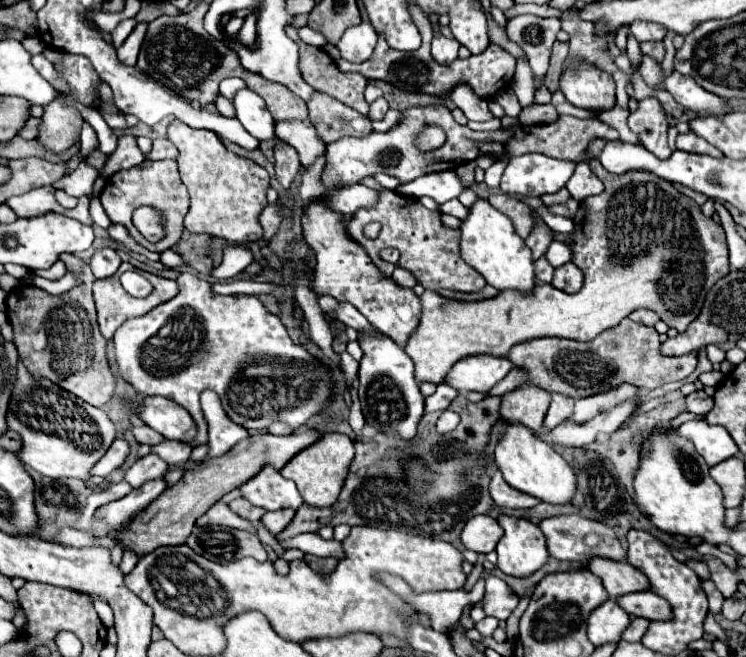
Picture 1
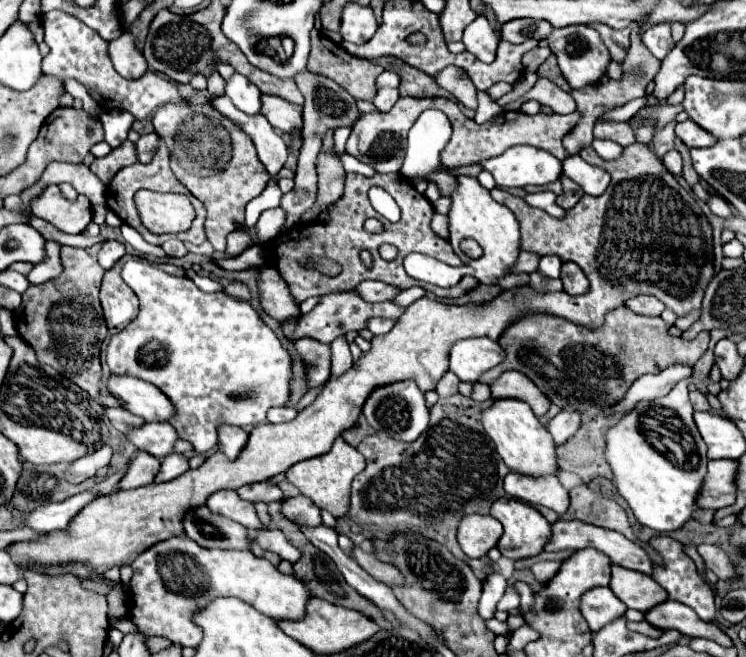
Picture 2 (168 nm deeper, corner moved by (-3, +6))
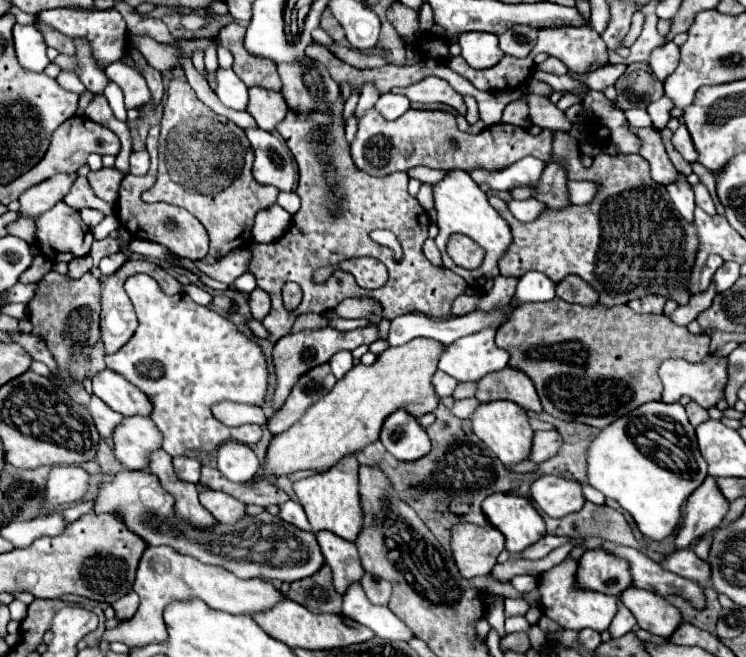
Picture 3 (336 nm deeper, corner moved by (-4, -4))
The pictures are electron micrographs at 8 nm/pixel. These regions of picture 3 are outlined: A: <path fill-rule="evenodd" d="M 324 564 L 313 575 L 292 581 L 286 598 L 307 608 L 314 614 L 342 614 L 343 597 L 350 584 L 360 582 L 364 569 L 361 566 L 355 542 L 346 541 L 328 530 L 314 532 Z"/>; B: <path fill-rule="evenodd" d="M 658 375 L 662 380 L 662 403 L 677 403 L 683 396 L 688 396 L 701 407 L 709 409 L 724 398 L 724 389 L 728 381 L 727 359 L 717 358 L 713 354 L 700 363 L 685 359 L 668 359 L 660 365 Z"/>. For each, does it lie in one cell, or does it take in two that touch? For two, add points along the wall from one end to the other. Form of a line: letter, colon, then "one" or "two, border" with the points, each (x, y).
A: two, border (324, 564), (327, 563), (329, 565), (332, 583), (342, 593)
B: one

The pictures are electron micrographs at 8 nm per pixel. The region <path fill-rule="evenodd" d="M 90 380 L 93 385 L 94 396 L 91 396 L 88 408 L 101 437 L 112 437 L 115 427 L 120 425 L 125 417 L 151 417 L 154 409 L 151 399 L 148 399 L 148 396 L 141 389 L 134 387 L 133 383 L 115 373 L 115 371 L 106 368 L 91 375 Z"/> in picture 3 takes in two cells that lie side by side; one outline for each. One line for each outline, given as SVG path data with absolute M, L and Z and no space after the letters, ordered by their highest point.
M106 368L91 375L93 394L111 407L116 413L125 417L151 417L153 404L151 399L133 383L121 375Z
M91 396L88 408L101 437L112 437L115 427L123 421L123 415L113 411L97 396Z

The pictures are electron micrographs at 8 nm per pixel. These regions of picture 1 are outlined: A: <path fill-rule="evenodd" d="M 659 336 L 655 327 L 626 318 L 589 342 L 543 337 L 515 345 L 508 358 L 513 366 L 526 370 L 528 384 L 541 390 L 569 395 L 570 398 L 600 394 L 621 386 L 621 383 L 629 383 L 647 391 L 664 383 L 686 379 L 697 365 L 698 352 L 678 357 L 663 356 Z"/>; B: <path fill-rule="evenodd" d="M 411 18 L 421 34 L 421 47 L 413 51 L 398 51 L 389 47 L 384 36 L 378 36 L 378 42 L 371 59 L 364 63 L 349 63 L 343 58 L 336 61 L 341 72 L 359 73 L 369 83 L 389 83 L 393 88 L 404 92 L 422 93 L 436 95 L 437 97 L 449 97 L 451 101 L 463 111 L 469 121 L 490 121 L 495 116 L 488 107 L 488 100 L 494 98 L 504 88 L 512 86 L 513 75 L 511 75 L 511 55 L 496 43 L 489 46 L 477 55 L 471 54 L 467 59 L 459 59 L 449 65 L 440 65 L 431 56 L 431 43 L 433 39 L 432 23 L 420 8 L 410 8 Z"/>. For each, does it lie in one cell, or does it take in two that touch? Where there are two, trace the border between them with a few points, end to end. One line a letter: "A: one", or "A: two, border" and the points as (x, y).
A: one
B: two, border (448, 96), (459, 83), (464, 82), (476, 94), (487, 100)

